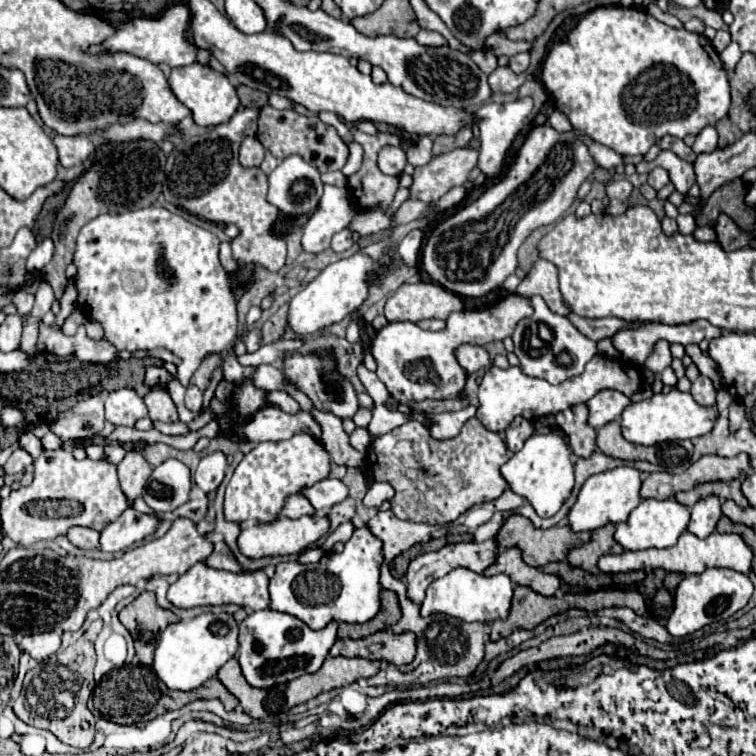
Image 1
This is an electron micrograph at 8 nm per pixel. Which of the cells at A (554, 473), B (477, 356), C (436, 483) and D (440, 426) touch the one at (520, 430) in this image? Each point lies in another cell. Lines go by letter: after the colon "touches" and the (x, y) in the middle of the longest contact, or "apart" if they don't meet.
A: touches (523, 444)
B: apart
C: touches (505, 445)
D: apart

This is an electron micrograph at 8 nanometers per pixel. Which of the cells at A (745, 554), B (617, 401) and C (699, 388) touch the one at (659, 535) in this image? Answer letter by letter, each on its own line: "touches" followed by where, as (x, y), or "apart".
A: touches (657, 548)
B: apart
C: apart

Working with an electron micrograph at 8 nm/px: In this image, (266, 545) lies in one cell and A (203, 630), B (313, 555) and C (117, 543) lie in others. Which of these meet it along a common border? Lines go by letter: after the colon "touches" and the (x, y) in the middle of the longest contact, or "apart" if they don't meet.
A: apart
B: touches (308, 548)
C: apart

